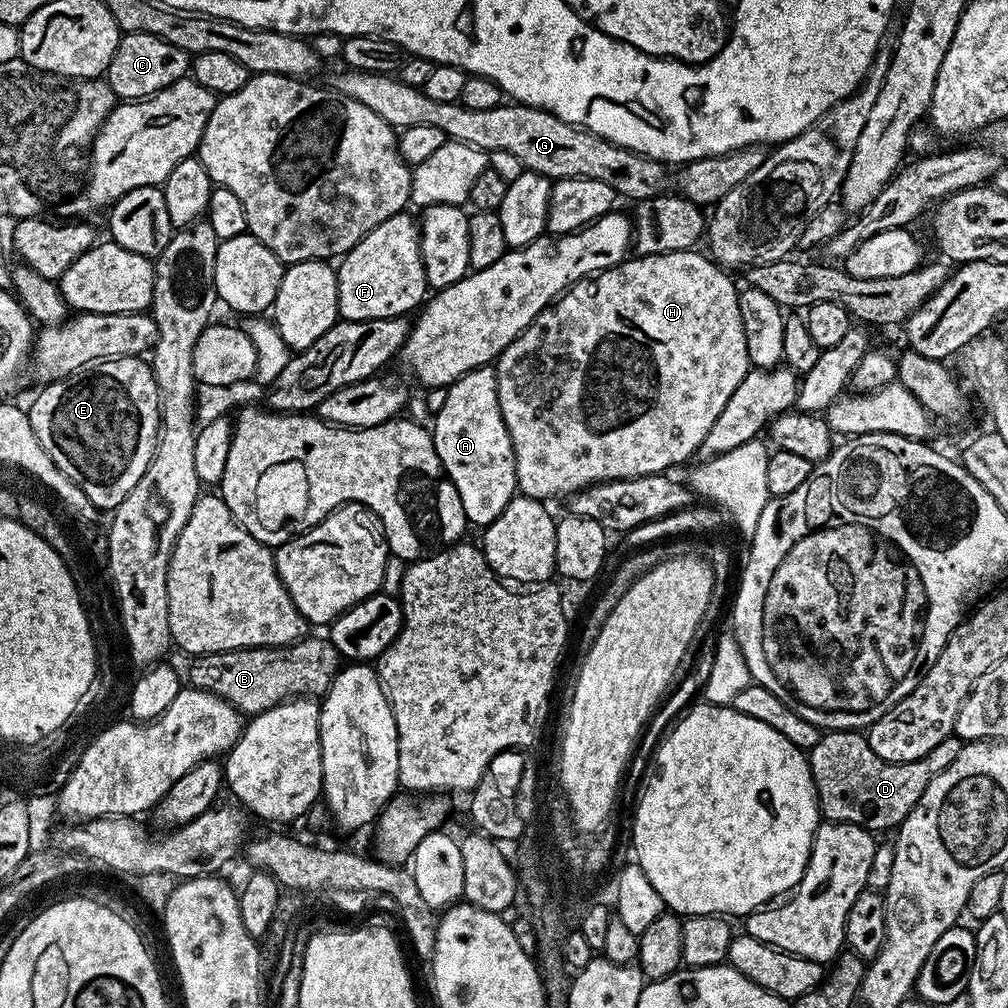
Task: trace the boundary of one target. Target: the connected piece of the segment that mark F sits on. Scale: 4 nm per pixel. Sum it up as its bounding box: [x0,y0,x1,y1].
[336,211,430,319]

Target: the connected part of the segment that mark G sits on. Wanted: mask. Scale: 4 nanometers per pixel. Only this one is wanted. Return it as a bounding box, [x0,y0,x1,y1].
[331,71,670,202]

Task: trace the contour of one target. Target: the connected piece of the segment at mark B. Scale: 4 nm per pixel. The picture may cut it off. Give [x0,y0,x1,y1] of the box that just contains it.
[186,636,342,718]

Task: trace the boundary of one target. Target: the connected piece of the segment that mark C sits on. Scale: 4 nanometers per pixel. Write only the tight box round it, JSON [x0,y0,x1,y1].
[106,32,190,101]

